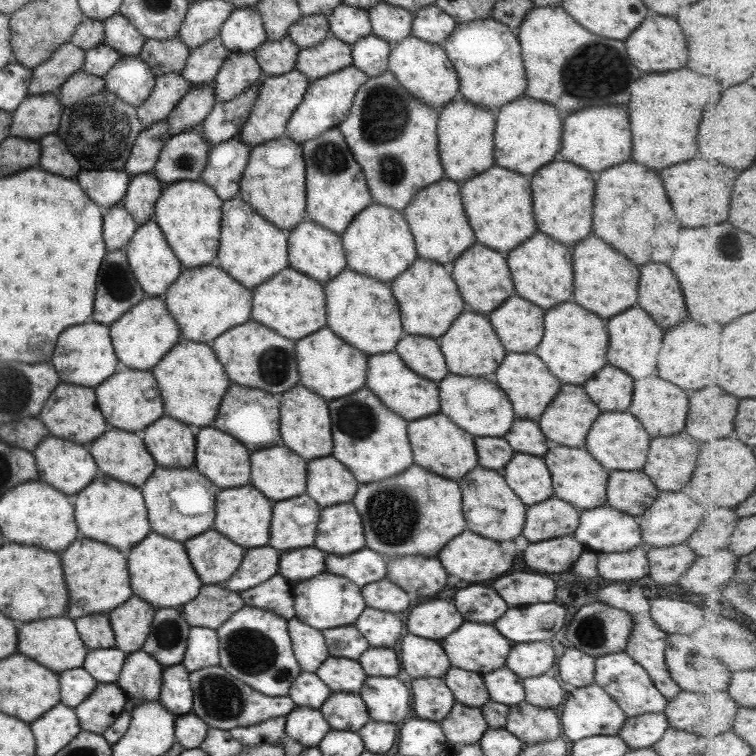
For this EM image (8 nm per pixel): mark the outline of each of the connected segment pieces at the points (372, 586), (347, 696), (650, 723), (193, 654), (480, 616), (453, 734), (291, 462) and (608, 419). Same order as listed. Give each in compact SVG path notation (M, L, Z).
M385 578L362 586L360 591L363 603L367 608L401 614L401 611L409 606L405 591Z
M331 692L318 708L330 729L357 732L370 719L359 694Z
M650 712L626 718L617 736L626 744L627 750L647 748L661 738L667 727L663 712Z
M190 627L181 665L188 673L218 665L218 642L213 629Z
M475 584L457 590L451 602L467 622L491 624L508 610L505 601L495 591Z
M457 701L439 723L449 745L477 743L488 728L481 708L471 708Z
M285 445L252 451L250 484L271 502L306 494L306 464Z
M627 412L599 413L591 424L583 448L608 471L640 471L645 464L650 436L643 425Z

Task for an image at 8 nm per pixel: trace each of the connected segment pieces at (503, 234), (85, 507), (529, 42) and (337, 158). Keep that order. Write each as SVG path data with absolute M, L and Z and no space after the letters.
M493 166L469 180L466 179L461 186L461 202L464 216L477 238L475 242L491 250L497 250L501 254L509 252L535 232L529 182L517 172Z
M98 474L88 486L72 497L71 503L79 535L107 544L123 554L151 532L140 488L123 484L109 476Z
M533 7L518 28L517 40L525 71L525 96L549 103L564 119L569 112L589 107L625 104L629 86L639 80L641 72L631 66L625 46L619 40L607 40L591 34L559 8Z
M331 129L300 144L305 163L305 217L341 235L353 217L372 202L361 167L338 129Z

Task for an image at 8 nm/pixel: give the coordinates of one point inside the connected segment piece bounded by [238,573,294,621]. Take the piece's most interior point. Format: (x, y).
(274, 595)

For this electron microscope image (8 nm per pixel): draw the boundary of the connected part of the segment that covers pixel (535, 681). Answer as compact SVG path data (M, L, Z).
M545 675L522 679L524 701L534 707L553 709L566 698L567 689L561 689L555 679Z

